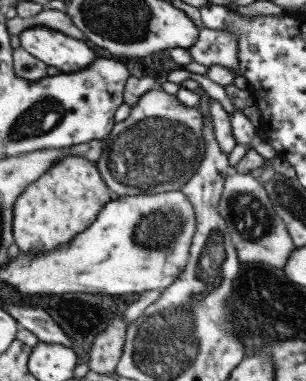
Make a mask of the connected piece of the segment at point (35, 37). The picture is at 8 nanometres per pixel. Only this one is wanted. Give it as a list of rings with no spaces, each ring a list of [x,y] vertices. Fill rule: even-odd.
[[[37,26],[21,32],[21,48],[62,73],[83,71],[98,58],[86,42]]]

